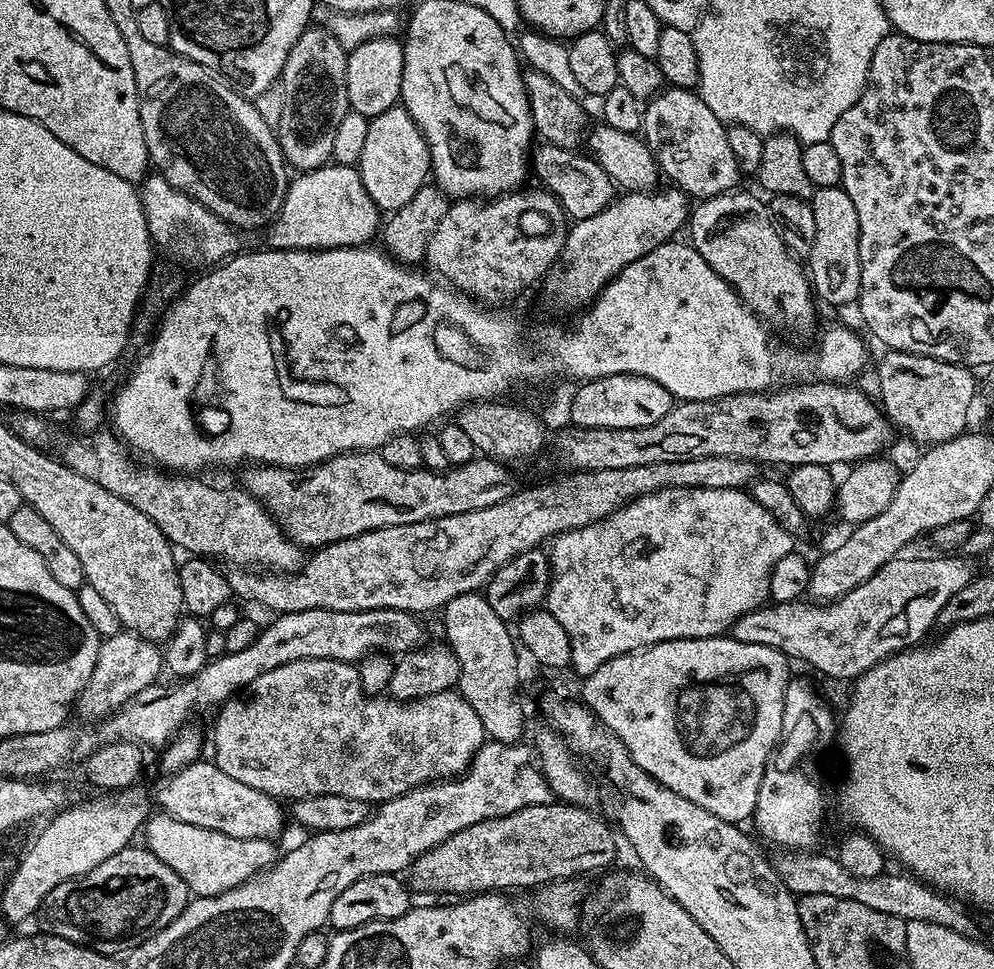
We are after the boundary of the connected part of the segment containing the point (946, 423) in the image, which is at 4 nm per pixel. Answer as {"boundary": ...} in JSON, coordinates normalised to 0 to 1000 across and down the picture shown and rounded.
{"boundary":[[[896,361],[888,365],[890,367],[886,369],[885,377],[881,376],[879,381],[886,398],[883,413],[894,434],[904,445],[906,442],[913,446],[914,452],[925,460],[947,458],[970,449],[975,441],[974,424],[982,409],[979,381],[928,365]]]}

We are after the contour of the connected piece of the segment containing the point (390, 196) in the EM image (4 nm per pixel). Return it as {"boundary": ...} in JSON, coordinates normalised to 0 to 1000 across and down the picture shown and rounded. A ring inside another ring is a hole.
{"boundary":[[[404,109],[373,121],[370,129],[372,135],[364,150],[364,163],[360,170],[364,192],[368,192],[368,200],[376,204],[383,220],[393,221],[408,213],[408,208],[412,208],[412,204],[416,204],[416,200],[421,200],[423,193],[432,185],[435,171],[433,155],[425,134],[421,134],[416,122],[412,122]]]}

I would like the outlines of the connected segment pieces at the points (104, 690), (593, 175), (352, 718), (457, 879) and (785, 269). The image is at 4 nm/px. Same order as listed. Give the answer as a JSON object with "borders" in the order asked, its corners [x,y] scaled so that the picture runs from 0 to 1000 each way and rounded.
{"borders":[[[[128,650],[104,657],[99,671],[99,683],[95,683],[95,696],[91,696],[91,704],[87,704],[80,713],[80,719],[74,728],[75,734],[80,734],[86,739],[86,744],[100,745],[143,716],[143,712],[158,705],[162,701],[161,693],[163,695],[163,673],[158,662],[148,660],[145,656]]],[[[550,147],[544,148],[534,158],[533,173],[537,182],[544,186],[540,187],[559,203],[559,207],[567,214],[568,221],[576,228],[594,225],[594,221],[610,217],[610,213],[614,213],[622,201],[622,195],[614,180],[610,180],[610,175],[602,171],[595,159],[577,153],[562,153]]],[[[324,679],[288,683],[276,691],[265,693],[255,706],[249,707],[247,712],[228,722],[217,737],[217,752],[213,755],[213,764],[211,760],[212,771],[213,768],[217,771],[215,787],[224,797],[231,799],[231,803],[244,807],[246,811],[256,811],[256,815],[264,815],[286,828],[303,826],[309,821],[319,821],[320,819],[344,819],[344,824],[360,824],[367,826],[372,832],[381,832],[387,826],[400,824],[412,815],[425,812],[426,809],[453,805],[468,800],[471,792],[475,789],[477,778],[489,766],[485,741],[481,741],[481,737],[477,737],[477,729],[473,729],[473,724],[469,724],[469,720],[463,717],[462,713],[437,715],[423,721],[408,723],[387,720],[385,717],[370,718],[364,710],[364,700],[358,685],[349,685],[343,681],[325,681]]],[[[556,828],[529,832],[505,844],[477,848],[477,852],[461,857],[461,861],[429,877],[414,891],[413,915],[420,922],[486,923],[511,918],[507,916],[539,918],[549,912],[582,905],[582,900],[608,896],[620,883],[621,860],[615,849],[612,851],[594,835],[582,830]]],[[[737,196],[703,207],[690,232],[696,256],[748,310],[749,316],[774,335],[786,334],[797,343],[813,343],[821,330],[817,291],[810,273],[791,258],[785,236],[777,229],[773,212],[753,198]]]]}

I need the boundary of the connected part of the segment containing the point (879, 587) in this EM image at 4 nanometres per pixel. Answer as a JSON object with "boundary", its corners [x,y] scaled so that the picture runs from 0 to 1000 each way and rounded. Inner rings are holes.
{"boundary":[[[909,572],[891,580],[891,584],[871,596],[871,601],[859,605],[859,609],[839,620],[816,621],[817,623],[809,623],[805,619],[796,619],[794,623],[777,621],[755,630],[738,641],[734,655],[742,663],[782,669],[798,682],[806,681],[807,684],[822,689],[827,696],[826,699],[850,704],[860,703],[871,691],[888,683],[892,677],[925,666],[933,657],[930,655],[940,648],[948,625],[952,625],[952,621],[956,621],[956,617],[964,613],[968,605],[976,602],[984,590],[984,586],[976,579],[969,578],[966,572],[942,572],[939,578],[921,578],[913,573]]]}

